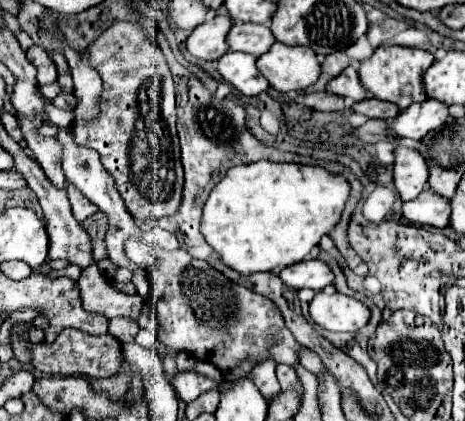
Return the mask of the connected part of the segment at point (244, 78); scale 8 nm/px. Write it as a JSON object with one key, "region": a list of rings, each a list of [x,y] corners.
{"region":[[[228,51],[216,63],[218,73],[230,85],[234,85],[244,95],[258,95],[266,91],[270,85],[266,77],[256,67],[256,55],[242,53],[242,51]]]}

